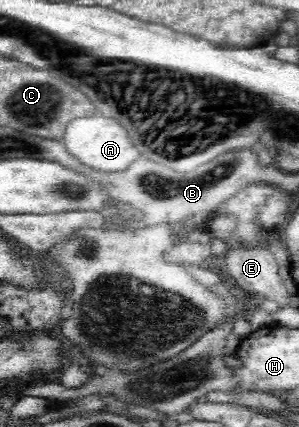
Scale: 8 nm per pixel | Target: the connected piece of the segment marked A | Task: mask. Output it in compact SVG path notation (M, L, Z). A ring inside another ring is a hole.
M97 113L92 115L92 118L75 118L72 122L68 122L61 141L70 156L80 165L96 173L122 172L140 157L126 130L118 126L112 118L102 118L102 115Z

